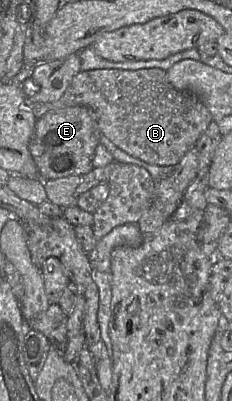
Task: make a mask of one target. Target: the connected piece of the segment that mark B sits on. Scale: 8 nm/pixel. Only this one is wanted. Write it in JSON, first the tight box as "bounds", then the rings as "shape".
{"bounds":[27,68,213,166],"shape":[[[160,68],[79,71],[59,100],[51,103],[27,100],[27,107],[37,119],[49,111],[73,106],[90,108],[100,132],[115,146],[158,166],[176,166],[213,121],[202,100],[195,94],[173,87],[167,71]]]}

